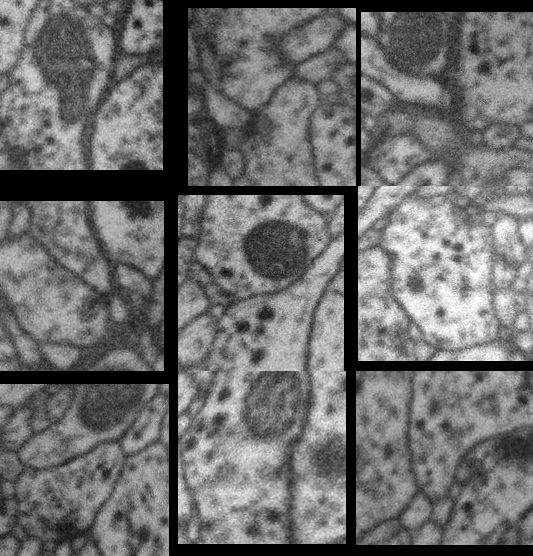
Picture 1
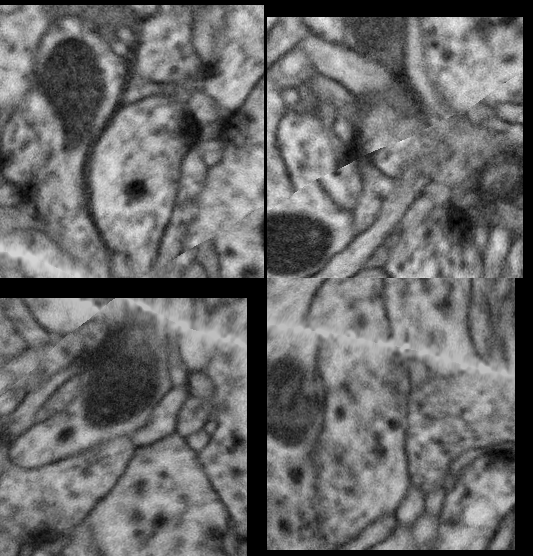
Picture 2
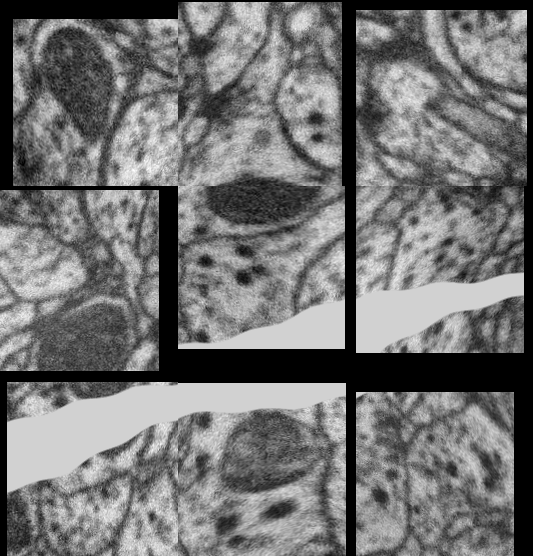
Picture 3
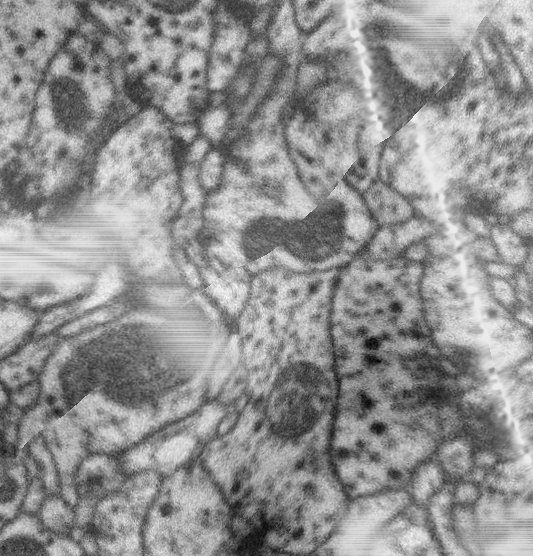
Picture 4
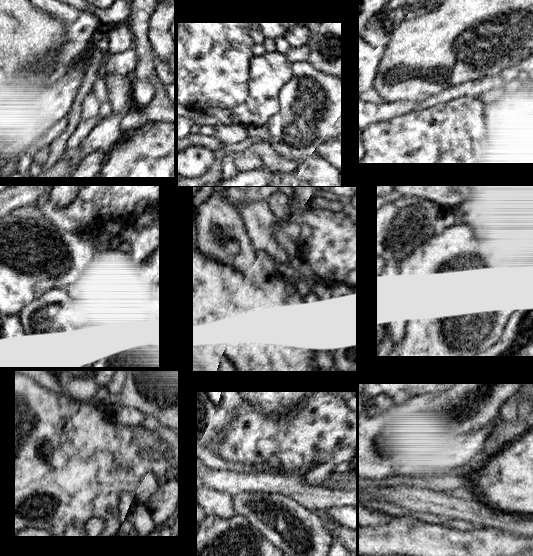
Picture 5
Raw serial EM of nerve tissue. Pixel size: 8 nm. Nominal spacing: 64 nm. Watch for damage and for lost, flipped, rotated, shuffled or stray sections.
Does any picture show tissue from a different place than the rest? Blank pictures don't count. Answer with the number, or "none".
5

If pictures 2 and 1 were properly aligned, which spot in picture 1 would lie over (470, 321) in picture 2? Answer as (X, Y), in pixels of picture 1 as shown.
(491, 295)

